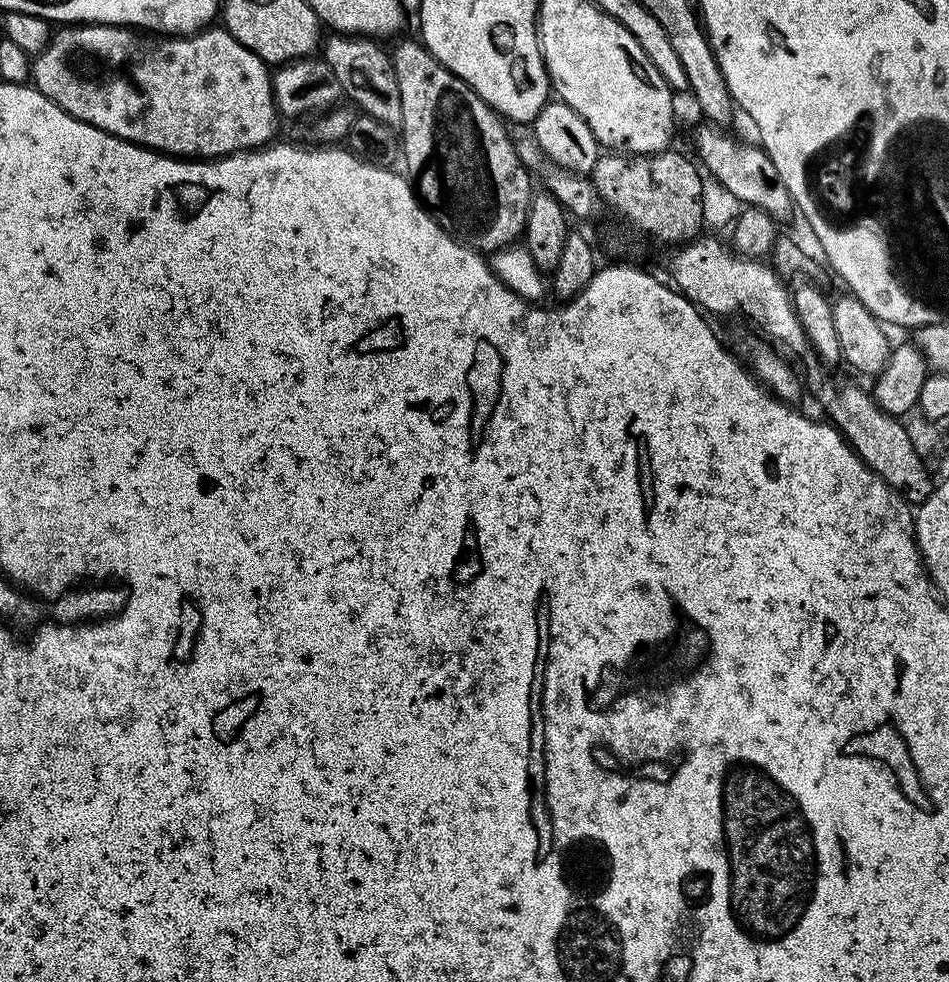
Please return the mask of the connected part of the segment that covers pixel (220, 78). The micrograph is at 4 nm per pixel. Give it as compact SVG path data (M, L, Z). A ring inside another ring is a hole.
M114 24L60 26L53 31L48 47L35 57L30 76L34 81L34 87L43 96L53 100L58 107L66 110L74 118L78 118L98 130L109 132L123 140L129 140L132 144L141 144L142 147L152 148L155 152L167 152L168 155L177 158L215 160L221 156L231 156L234 152L251 152L257 148L265 147L275 137L272 135L276 132L278 113L276 100L272 96L273 73L270 71L269 65L258 58L258 54L246 50L246 46L242 46L242 42L238 42L220 26L209 26L204 31L190 36L145 34L140 30Z

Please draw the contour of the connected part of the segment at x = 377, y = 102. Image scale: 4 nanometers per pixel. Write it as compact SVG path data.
M332 34L323 41L322 59L328 63L330 70L334 70L334 78L338 78L341 93L349 96L351 103L365 116L372 116L375 120L389 126L400 123L402 114L402 94L398 90L398 78L394 74L391 55L379 48L375 39L366 36L350 36L347 34Z

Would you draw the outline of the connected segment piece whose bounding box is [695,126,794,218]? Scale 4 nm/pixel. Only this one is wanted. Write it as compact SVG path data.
M700 126L696 132L696 152L700 155L699 163L703 171L709 172L715 183L721 184L734 194L741 205L757 208L774 218L781 218L794 208L791 194L786 190L786 182L778 174L778 166L764 152L763 147L755 143L743 144L732 136L727 136L725 129L720 126Z

